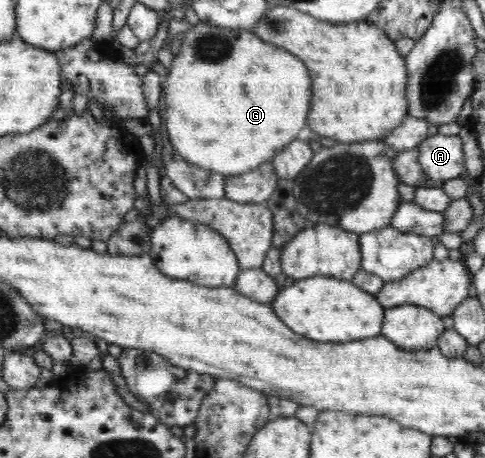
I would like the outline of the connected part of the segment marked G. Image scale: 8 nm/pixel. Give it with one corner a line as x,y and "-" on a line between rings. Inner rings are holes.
200,22
196,26
193,26
187,31
182,32
182,44
180,46
180,50
178,50
178,54
174,55
172,65
161,81
161,96
163,96
163,100
160,101
160,110
162,114
163,125
166,125
167,137
171,142
172,148
174,148
175,151
182,158
184,158
184,160
187,160
192,164
196,164
196,166
202,166
202,168
212,168
214,172
219,172
220,174
225,174
227,176
242,174
249,171
250,169
255,169
257,166
262,165
263,162
270,161
271,158
276,156
276,154
278,154
287,144
290,144
290,142
296,139
297,134
307,126
310,97
312,96
313,92
311,91
311,78
310,73
308,72
308,67
303,62
300,62
300,60
302,59
298,58
296,54
289,52
288,50
284,50
283,48
278,48
269,42
264,42
261,38
258,38
253,33
253,31
246,29
229,29

